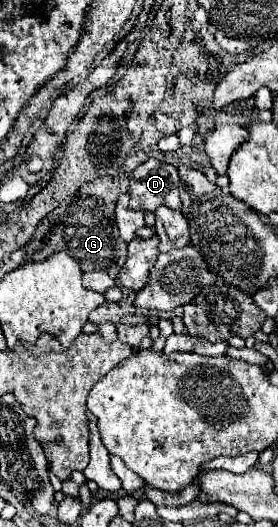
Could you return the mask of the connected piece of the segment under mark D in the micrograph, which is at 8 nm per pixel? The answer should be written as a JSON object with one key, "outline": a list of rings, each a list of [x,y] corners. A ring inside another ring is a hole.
{"outline":[[[149,158],[141,166],[137,166],[129,178],[131,208],[155,212],[157,206],[169,206],[171,210],[179,210],[179,184],[181,180],[175,166]]]}

